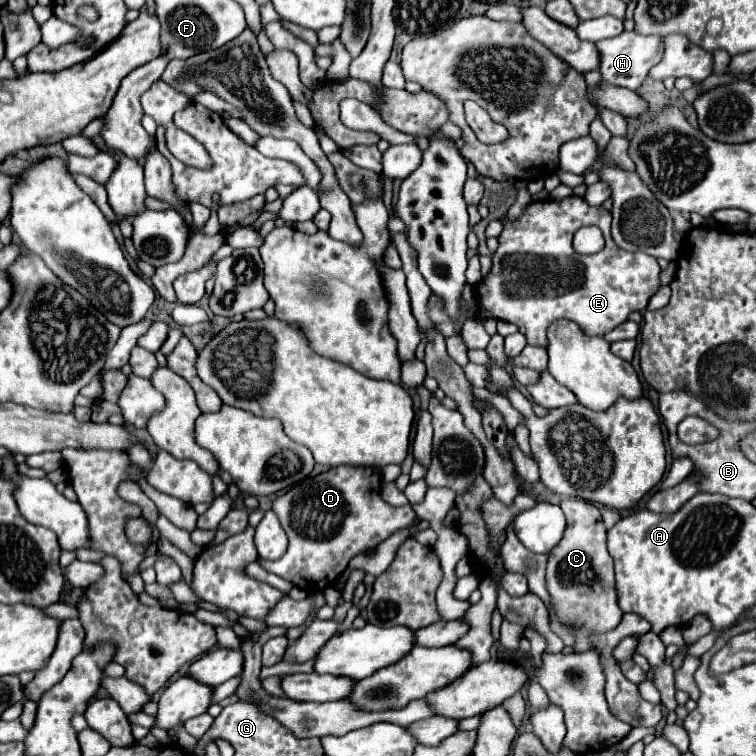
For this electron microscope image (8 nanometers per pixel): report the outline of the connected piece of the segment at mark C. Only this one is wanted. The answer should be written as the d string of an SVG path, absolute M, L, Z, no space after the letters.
M563 499L561 509L567 517L567 527L563 539L553 547L547 559L547 587L553 599L553 609L565 623L583 625L577 633L577 651L587 651L589 631L609 631L617 627L623 611L617 605L613 559L605 547L607 529L603 525L601 513L593 503L585 499Z

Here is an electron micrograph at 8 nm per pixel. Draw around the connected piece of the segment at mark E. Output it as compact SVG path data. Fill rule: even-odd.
M567 197L561 201L545 199L531 201L517 219L501 217L503 231L499 235L499 249L493 253L493 267L487 277L483 277L473 289L473 305L477 311L485 309L493 319L515 323L525 329L525 337L531 345L547 347L547 327L555 319L571 319L587 335L605 335L609 329L627 321L631 311L643 313L649 297L659 289L661 267L657 259L645 253L631 253L621 247L611 237L611 213L603 207L591 207L583 197ZM585 225L595 225L603 231L605 249L595 255L579 255L573 249L573 235Z

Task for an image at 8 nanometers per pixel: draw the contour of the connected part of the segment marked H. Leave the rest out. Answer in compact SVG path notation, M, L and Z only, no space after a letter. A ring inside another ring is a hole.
M623 31L617 39L597 41L595 47L601 57L599 71L601 71L603 79L609 85L617 85L617 87L639 89L643 85L649 69L661 61L661 37L657 37L657 35L645 37L645 35L637 35L635 31Z

